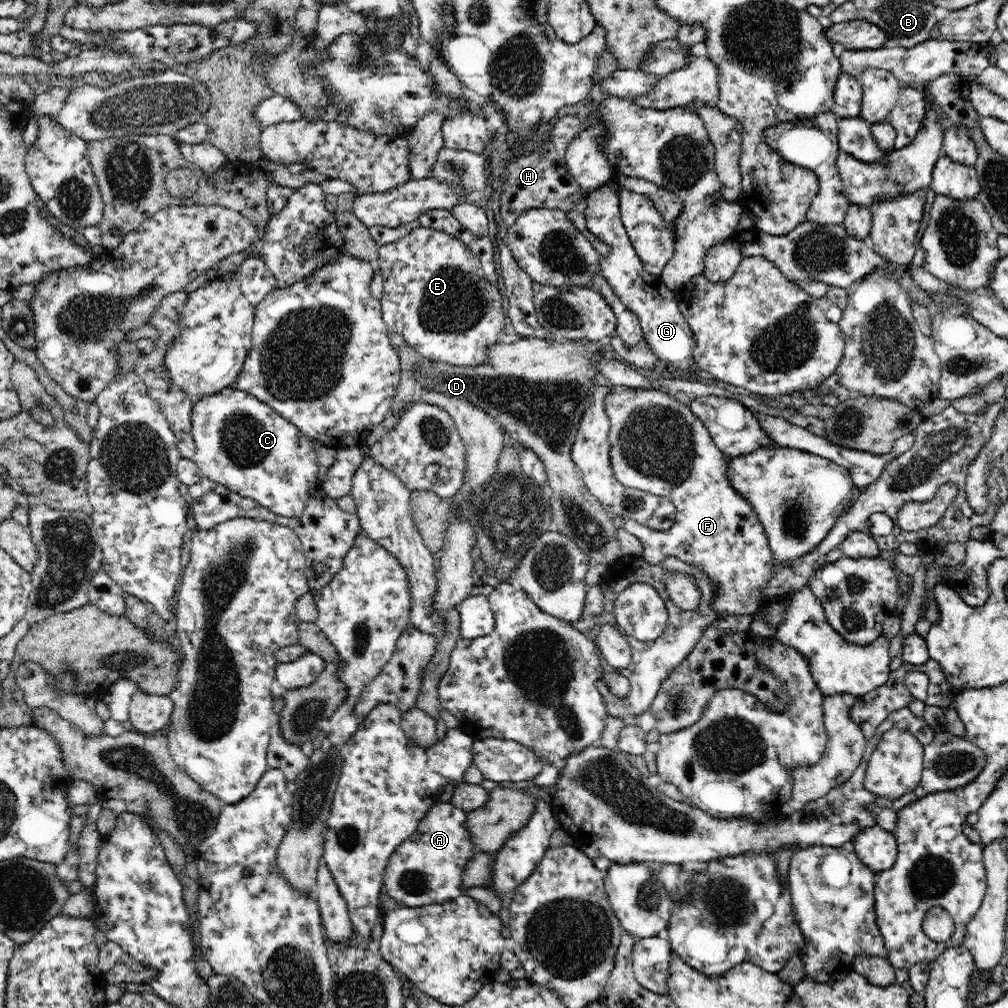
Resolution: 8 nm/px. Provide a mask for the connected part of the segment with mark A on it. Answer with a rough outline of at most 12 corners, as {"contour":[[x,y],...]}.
{"contour":[[440,801],[392,852],[384,893],[410,908],[465,892],[480,851]]}

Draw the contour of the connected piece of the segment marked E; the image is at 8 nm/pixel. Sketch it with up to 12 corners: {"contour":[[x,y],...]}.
{"contour":[[452,234],[379,246],[388,330],[419,355],[480,366],[505,317]]}

